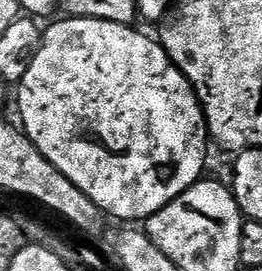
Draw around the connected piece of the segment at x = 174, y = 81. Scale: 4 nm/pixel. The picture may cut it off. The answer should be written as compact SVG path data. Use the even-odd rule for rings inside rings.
M77 16L77 17L74 17L74 18L62 18L62 19L63 19L63 20L59 20L59 19L56 19L56 20L55 20L55 21L54 21L54 22L51 22L51 23L55 23L55 22L56 22L56 24L51 24L51 25L49 25L49 26L48 26L48 25L46 25L46 28L45 28L45 31L44 31L44 34L43 34L43 43L42 43L42 44L40 44L40 45L39 45L39 49L38 49L38 50L37 50L37 54L36 54L36 55L35 55L35 57L34 57L34 58L33 58L33 62L29 62L29 70L25 70L25 78L24 78L24 79L23 79L23 80L20 80L20 81L19 81L19 83L18 83L18 85L17 85L17 91L19 91L19 120L20 120L20 122L19 122L19 121L18 121L18 123L19 123L19 124L20 124L20 125L21 125L21 128L22 128L22 131L24 131L24 132L26 132L26 133L27 133L27 136L28 136L28 138L30 138L30 140L31 140L31 141L32 141L32 142L33 142L33 146L37 146L37 150L38 150L38 151L39 151L39 152L40 152L40 153L41 153L41 155L42 155L42 156L43 156L43 157L45 157L45 158L46 158L46 159L47 159L47 161L49 161L49 163L51 163L51 165L53 165L53 167L54 167L54 168L56 168L56 169L57 169L57 170L61 170L61 174L65 174L65 178L69 178L69 182L73 182L73 186L77 186L77 187L78 187L78 188L80 188L80 190L81 190L81 191L83 191L83 192L84 192L84 194L86 194L86 196L88 196L88 197L89 197L89 198L90 198L90 199L91 199L91 200L92 200L92 202L93 202L93 203L94 203L94 204L96 204L96 206L97 206L97 207L99 207L99 211L100 211L100 213L103 213L103 214L106 214L106 215L107 215L107 212L108 212L108 214L109 214L109 215L111 215L111 216L116 216L116 218L117 218L117 219L119 219L119 220L131 220L131 221L127 221L127 222L143 222L143 221L146 221L146 219L147 219L147 217L149 217L149 216L152 216L152 215L153 215L153 214L157 214L157 210L161 210L161 209L162 209L162 208L163 208L163 207L164 207L164 206L166 206L166 204L168 204L168 203L169 203L169 202L173 202L173 198L177 198L177 197L178 197L178 196L179 196L179 195L181 195L181 193L183 193L183 192L184 192L184 191L185 191L185 190L189 190L189 186L193 186L193 185L194 185L194 184L195 184L195 183L197 183L197 181L198 181L198 180L200 180L200 178L201 178L201 177L202 177L202 176L203 176L203 175L204 175L204 172L203 172L203 163L205 163L205 162L206 162L206 160L207 160L207 144L208 144L208 145L209 145L209 133L208 133L208 131L207 131L207 119L206 119L206 118L205 118L205 117L204 117L204 116L203 116L203 108L202 108L202 107L201 107L201 106L200 106L200 105L199 105L199 99L198 99L198 98L197 98L197 94L196 94L196 93L195 93L195 91L194 91L194 90L193 90L193 89L191 89L191 83L189 83L189 81L187 81L187 79L186 79L186 78L185 78L185 74L184 74L184 73L183 73L183 72L182 72L182 71L181 71L181 69L180 69L180 68L179 68L179 67L177 67L177 66L176 66L176 65L175 65L175 63L173 63L173 62L172 62L172 61L171 61L171 59L170 59L170 58L169 58L169 54L168 54L168 53L167 53L167 52L166 52L166 51L165 51L165 49L163 49L163 46L162 46L162 43L160 43L160 41L159 41L159 40L158 40L158 39L155 39L155 38L152 38L152 40L150 40L150 38L149 38L149 37L147 37L147 36L146 36L146 34L145 34L145 33L143 33L143 32L138 32L138 30L137 30L137 29L138 29L138 27L135 27L135 26L132 26L132 25L129 25L129 24L118 24L118 23L117 23L117 22L105 22L105 21L104 21L104 20L90 20L90 19L89 19L89 18L85 18L85 17L84 17L84 16Z

